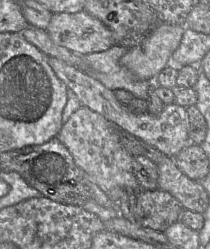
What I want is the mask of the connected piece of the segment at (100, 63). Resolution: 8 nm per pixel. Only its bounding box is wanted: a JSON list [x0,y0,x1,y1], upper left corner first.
[83,45,154,100]

